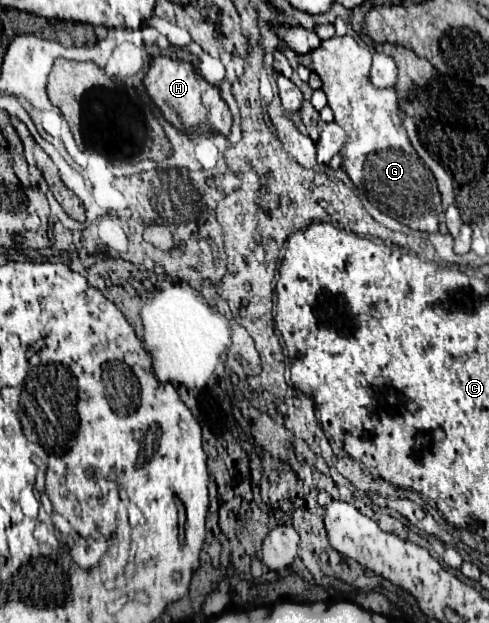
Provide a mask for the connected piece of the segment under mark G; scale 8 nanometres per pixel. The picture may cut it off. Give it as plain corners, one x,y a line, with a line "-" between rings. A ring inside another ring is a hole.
346,34
344,38
334,36
324,40
320,48
308,54
298,54
296,58
298,64
306,64
320,76
322,90
334,110
334,122
348,134
342,148
342,160
354,186
370,198
380,212
400,220
408,228
438,232
438,214
442,212
442,206
436,180
406,136
396,108
395,89
380,90
370,84
370,50
360,48
356,40

